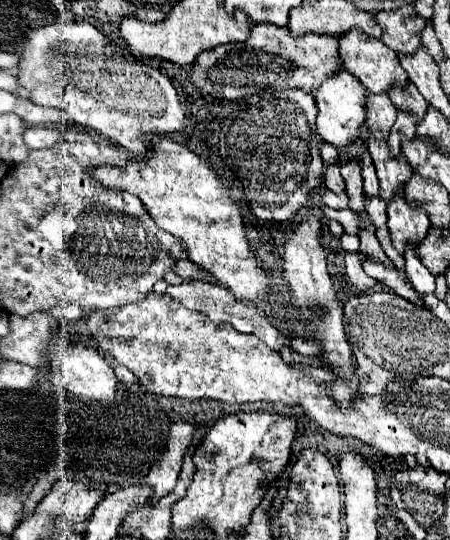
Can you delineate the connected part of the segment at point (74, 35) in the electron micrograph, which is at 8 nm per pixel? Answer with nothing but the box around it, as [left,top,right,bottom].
[18,21,184,155]

